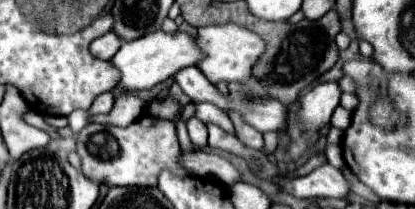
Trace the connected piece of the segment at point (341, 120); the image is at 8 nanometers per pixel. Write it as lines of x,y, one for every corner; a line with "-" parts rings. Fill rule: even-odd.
337,106
335,114
331,116
331,126
339,128
339,130
345,130
349,124
351,124
351,112
345,110
343,106

